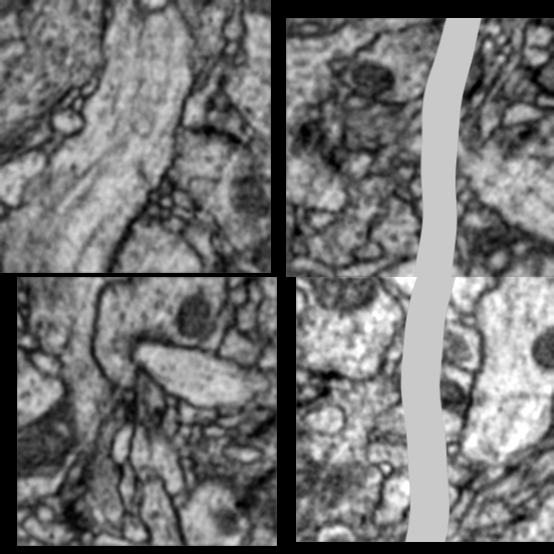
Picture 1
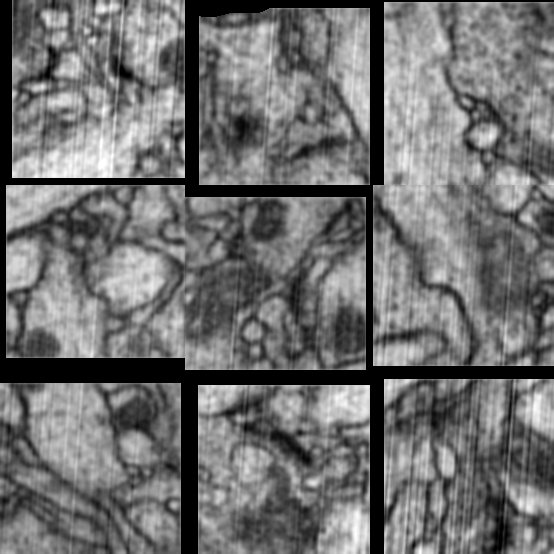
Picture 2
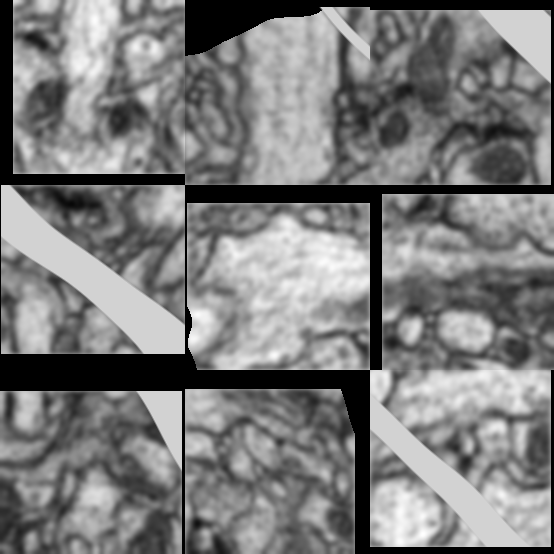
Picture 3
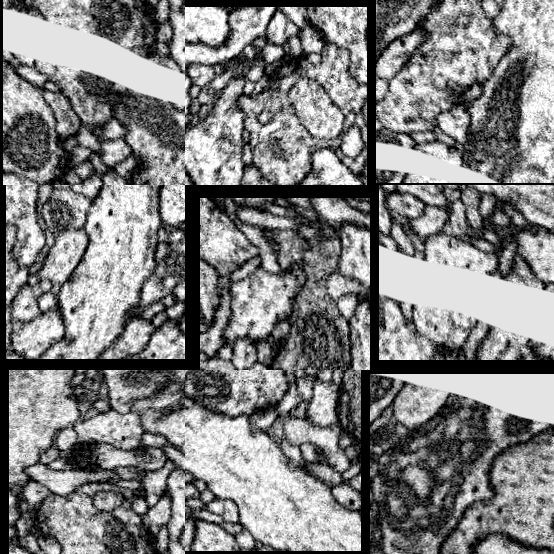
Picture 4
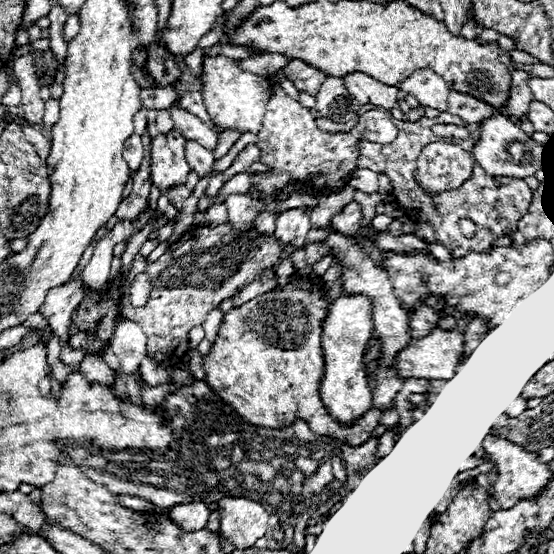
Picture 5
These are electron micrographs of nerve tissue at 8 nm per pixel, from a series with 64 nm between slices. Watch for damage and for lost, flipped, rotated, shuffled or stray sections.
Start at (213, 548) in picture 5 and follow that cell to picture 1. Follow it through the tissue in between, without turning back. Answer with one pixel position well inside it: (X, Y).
(65, 22)

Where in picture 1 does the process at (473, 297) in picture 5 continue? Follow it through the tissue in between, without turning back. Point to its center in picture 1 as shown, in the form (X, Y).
(214, 537)

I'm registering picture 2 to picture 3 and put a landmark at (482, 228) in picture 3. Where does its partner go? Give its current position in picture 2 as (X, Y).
(404, 245)

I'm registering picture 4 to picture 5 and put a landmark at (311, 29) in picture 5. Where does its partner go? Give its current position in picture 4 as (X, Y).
(135, 199)

